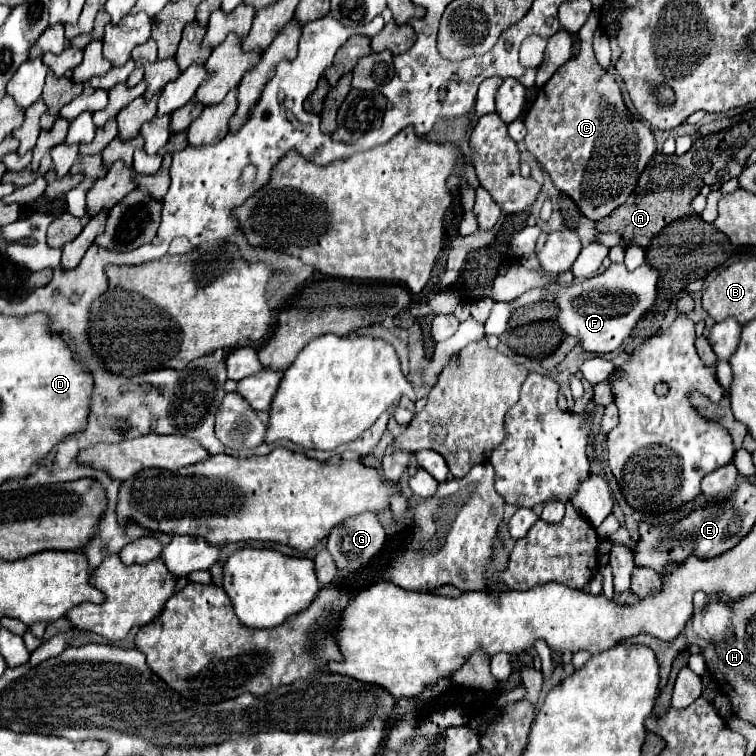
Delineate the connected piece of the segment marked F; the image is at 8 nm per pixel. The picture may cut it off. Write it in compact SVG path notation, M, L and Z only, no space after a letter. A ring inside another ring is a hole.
M648 263L630 271L626 265L610 265L604 273L584 279L572 287L558 289L554 301L560 307L558 323L566 335L578 337L580 345L590 353L616 351L626 337L632 335L636 323L652 311L658 301L660 273Z

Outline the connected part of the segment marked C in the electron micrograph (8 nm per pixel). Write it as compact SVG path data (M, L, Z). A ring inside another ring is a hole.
M592 13L584 27L578 31L580 51L572 57L564 67L560 67L552 79L538 91L540 95L532 103L530 111L524 117L524 125L528 135L524 137L526 149L536 157L536 161L546 167L554 185L570 195L580 207L582 215L588 219L604 219L616 207L620 207L630 193L634 191L642 171L652 161L656 153L656 137L654 133L636 117L630 115L622 101L620 87L608 71L604 71L592 51L592 35L598 27L598 13Z

